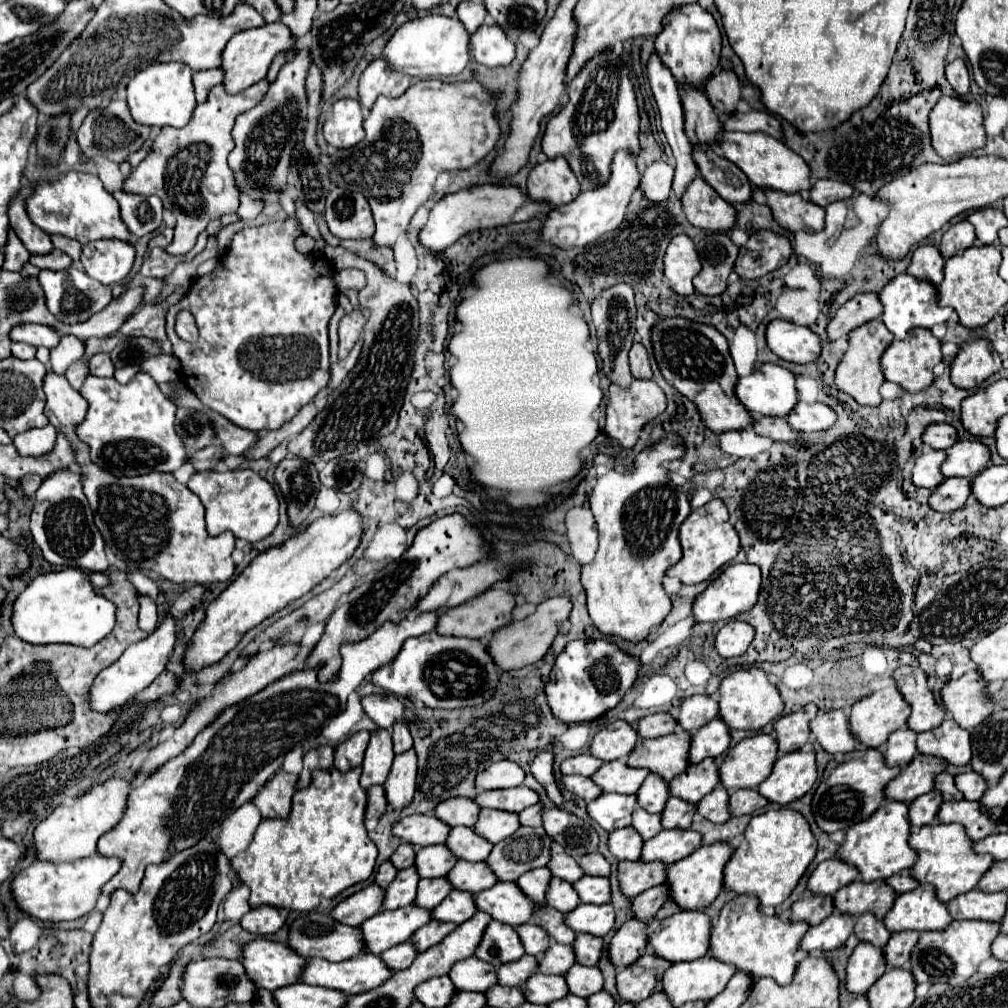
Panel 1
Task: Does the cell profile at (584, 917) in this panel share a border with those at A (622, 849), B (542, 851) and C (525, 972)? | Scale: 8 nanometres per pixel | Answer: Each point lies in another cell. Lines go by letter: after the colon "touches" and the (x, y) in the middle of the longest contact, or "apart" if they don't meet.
A: apart
B: apart
C: apart

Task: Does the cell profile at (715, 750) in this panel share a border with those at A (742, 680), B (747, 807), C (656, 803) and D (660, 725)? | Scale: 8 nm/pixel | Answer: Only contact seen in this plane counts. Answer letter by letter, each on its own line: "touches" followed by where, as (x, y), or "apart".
A: touches (725, 722)
B: apart
C: apart
D: apart

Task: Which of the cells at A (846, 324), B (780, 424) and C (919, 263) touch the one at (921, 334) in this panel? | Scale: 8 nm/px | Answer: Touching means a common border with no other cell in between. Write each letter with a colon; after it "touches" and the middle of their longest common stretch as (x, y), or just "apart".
A: apart
B: apart
C: apart

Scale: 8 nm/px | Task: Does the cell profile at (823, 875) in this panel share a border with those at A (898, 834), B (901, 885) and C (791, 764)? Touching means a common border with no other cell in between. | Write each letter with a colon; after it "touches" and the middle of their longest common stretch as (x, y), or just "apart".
A: touches (850, 864)
B: apart
C: apart

